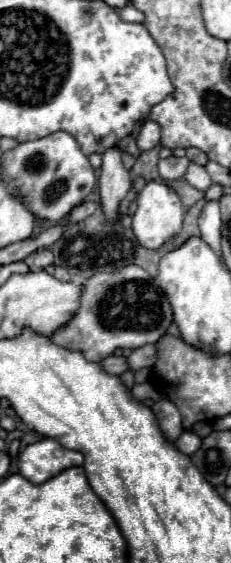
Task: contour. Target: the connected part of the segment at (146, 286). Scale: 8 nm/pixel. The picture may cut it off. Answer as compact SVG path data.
M130 264L116 272L98 272L84 284L82 306L74 318L52 334L52 342L68 350L80 350L86 360L100 362L118 348L140 348L158 342L172 324L172 308L156 280L140 266Z

